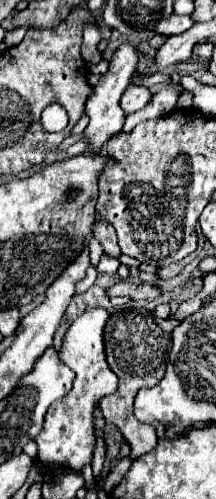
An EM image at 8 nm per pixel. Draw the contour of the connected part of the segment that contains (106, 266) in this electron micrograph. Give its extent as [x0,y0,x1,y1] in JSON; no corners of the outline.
[97,256,121,274]

